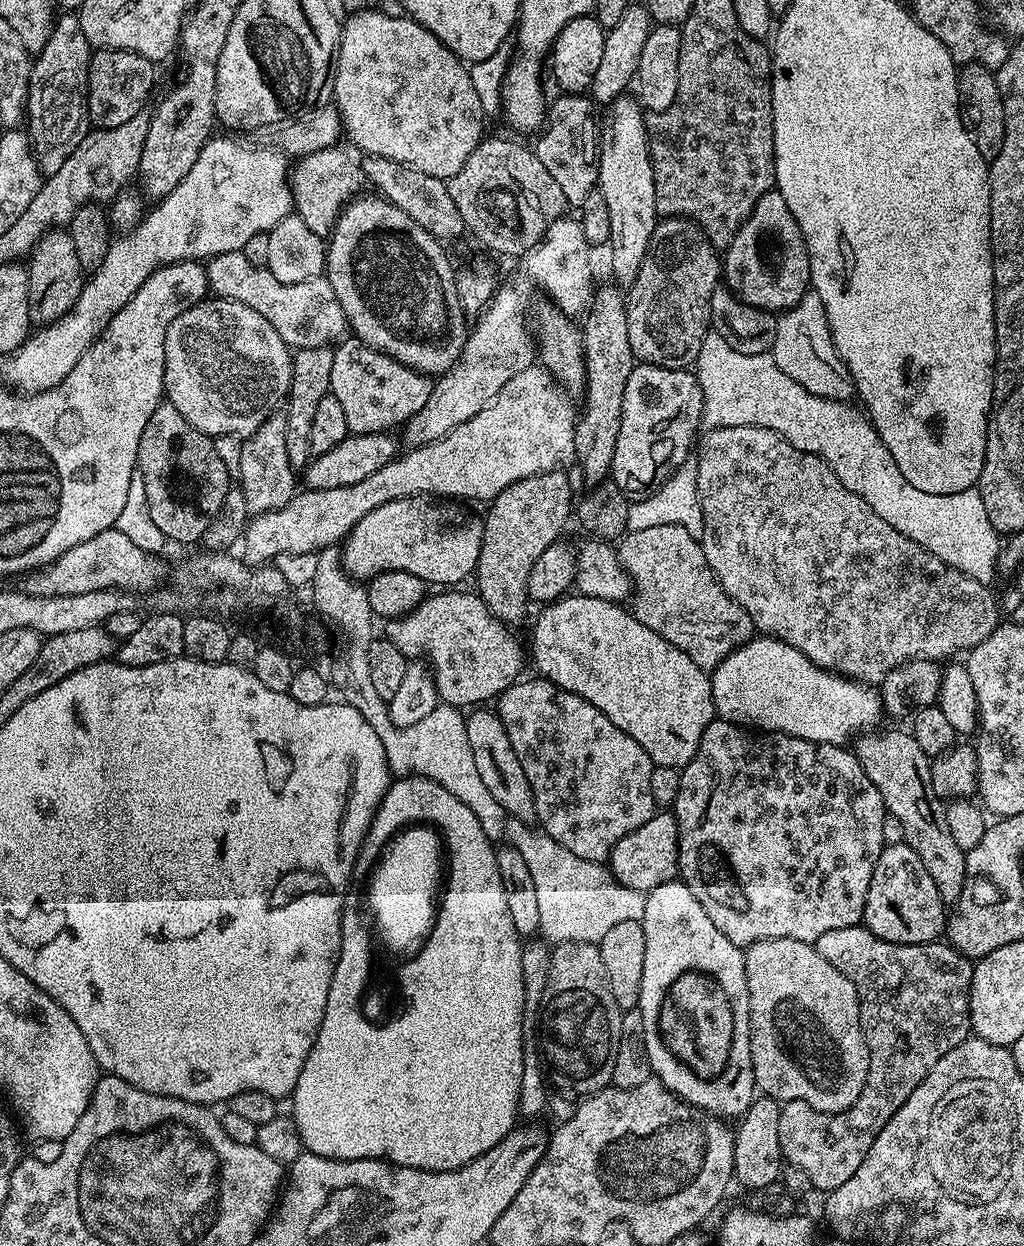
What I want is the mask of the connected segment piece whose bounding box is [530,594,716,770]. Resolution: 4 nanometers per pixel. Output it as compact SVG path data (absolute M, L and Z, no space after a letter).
M565 594L560 599L552 601L551 604L543 605L539 611L540 617L537 618L536 625L532 628L530 656L531 659L532 656L536 659L536 668L540 671L537 673L543 679L552 684L557 684L562 690L578 694L582 698L586 698L586 702L598 706L598 710L602 710L602 714L606 714L606 718L610 718L610 722L614 722L614 726L618 726L618 730L630 734L630 738L634 738L634 742L638 742L638 746L642 746L642 750L646 750L646 754L652 759L653 765L679 770L690 762L690 758L694 758L694 754L702 742L702 734L706 730L706 726L710 726L710 722L716 716L716 707L712 697L712 677L705 669L698 667L685 652L678 650L678 646L674 646L666 638L662 638L657 632L650 630L650 626L638 622L638 618L633 616L627 607L611 600L590 598L579 594Z

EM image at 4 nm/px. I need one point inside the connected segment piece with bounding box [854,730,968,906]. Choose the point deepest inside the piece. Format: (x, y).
(895, 763)

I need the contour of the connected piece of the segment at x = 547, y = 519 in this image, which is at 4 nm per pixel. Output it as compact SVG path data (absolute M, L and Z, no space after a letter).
M564 470L539 472L530 478L522 478L498 493L487 505L488 513L483 513L482 550L476 563L474 588L484 605L509 626L516 626L516 623L523 618L524 611L530 607L528 583L530 570L534 570L534 562L538 562L538 558L542 558L542 553L561 539L560 531L567 526L568 519L570 521L573 519L574 496L572 500L572 484L568 481L566 473Z

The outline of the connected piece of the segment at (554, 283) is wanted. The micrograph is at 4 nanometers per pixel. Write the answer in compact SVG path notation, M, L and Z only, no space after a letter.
M561 218L546 230L540 242L524 253L524 272L536 284L541 284L554 299L561 312L583 313L590 303L592 284L592 260L588 257L590 245L582 234L579 219Z

